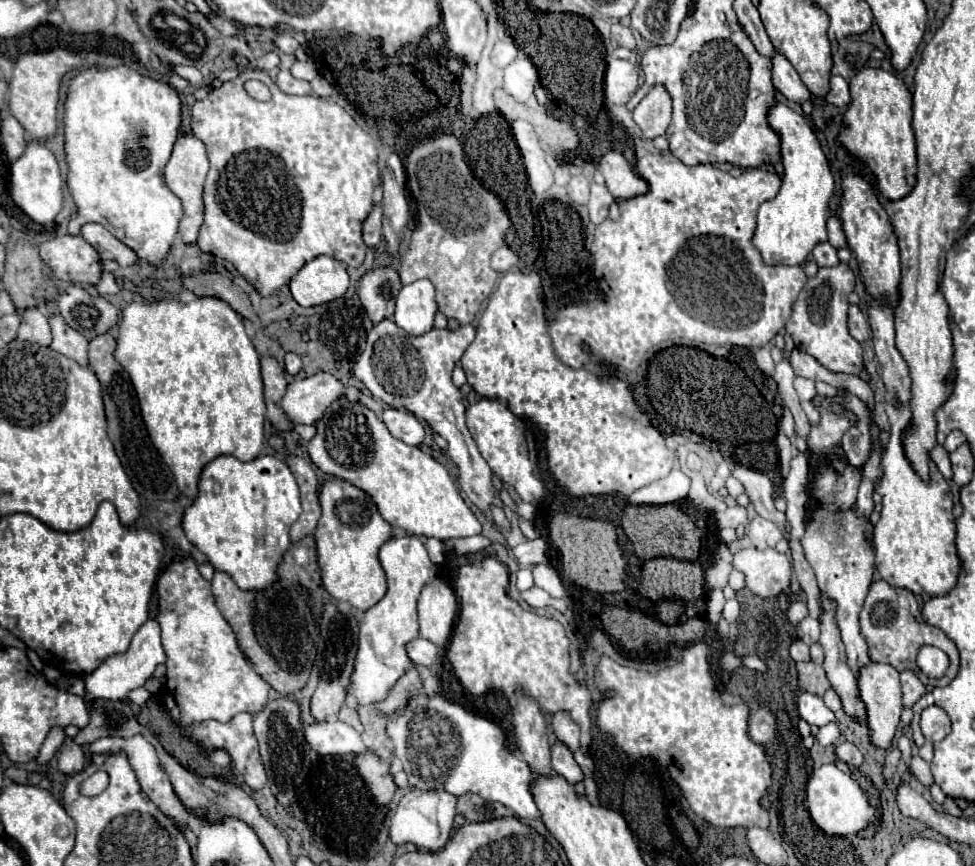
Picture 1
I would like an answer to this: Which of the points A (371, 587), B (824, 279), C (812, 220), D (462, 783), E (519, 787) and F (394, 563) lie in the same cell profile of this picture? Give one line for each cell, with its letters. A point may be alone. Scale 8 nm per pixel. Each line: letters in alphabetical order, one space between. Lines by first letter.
A
B
C
D E
F

